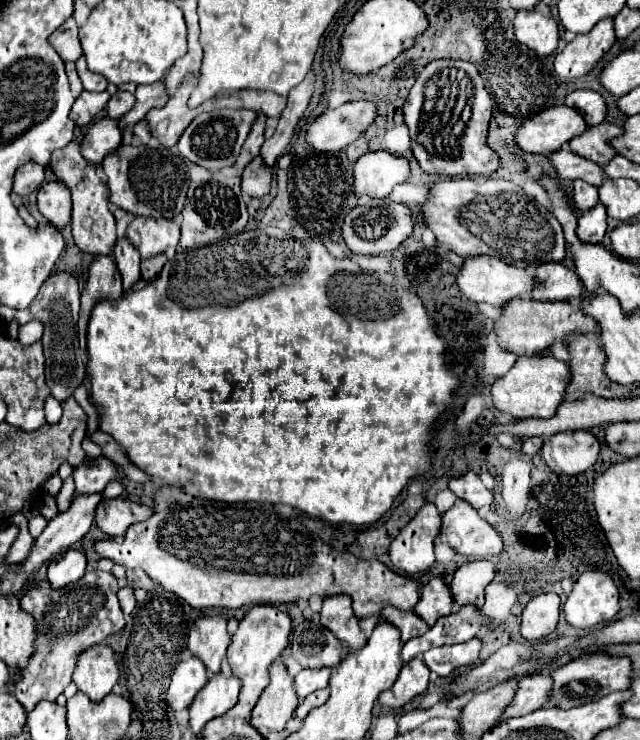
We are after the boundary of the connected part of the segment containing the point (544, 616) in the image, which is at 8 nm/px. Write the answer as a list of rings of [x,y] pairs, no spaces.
[[[554,592],[538,594],[526,604],[522,612],[520,634],[530,642],[538,642],[556,628],[558,616],[560,616],[560,596]]]

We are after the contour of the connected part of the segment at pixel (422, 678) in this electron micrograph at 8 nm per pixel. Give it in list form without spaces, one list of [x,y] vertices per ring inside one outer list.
[[[416,656],[412,658],[410,662],[406,662],[400,670],[400,676],[398,680],[394,682],[394,686],[386,692],[380,694],[380,702],[384,706],[390,706],[390,708],[400,708],[404,706],[410,698],[422,694],[426,688],[428,688],[428,676],[430,676],[430,670],[428,666],[424,664],[422,656]]]

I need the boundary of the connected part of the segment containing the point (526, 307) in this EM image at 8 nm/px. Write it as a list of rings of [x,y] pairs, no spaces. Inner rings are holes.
[[[526,296],[524,300],[512,300],[508,306],[502,308],[502,316],[494,320],[494,334],[498,338],[498,344],[502,350],[512,352],[516,356],[532,356],[548,348],[554,340],[564,340],[574,330],[582,330],[586,334],[596,334],[598,326],[594,318],[582,314],[578,306],[572,306],[570,302],[554,300],[554,302],[538,302]]]

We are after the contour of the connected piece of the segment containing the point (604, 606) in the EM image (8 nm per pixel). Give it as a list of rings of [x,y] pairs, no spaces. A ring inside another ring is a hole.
[[[582,572],[564,602],[564,616],[574,628],[598,628],[616,616],[618,600],[618,588],[608,574]]]

